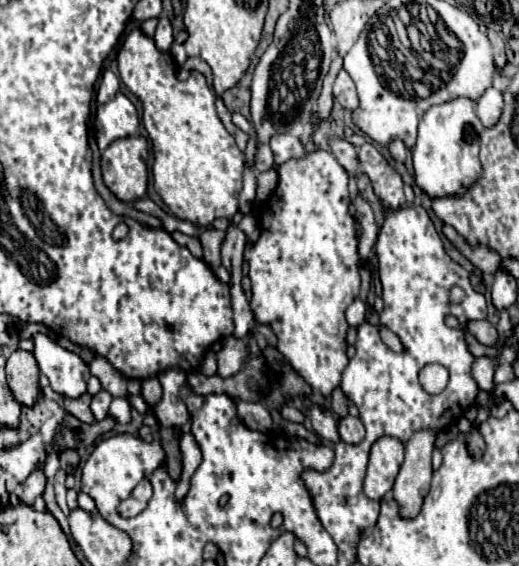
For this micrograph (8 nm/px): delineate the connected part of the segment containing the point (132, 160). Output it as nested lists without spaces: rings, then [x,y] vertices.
[[[143,136],[115,140],[101,154],[105,186],[123,202],[135,202],[147,192],[149,148]]]

